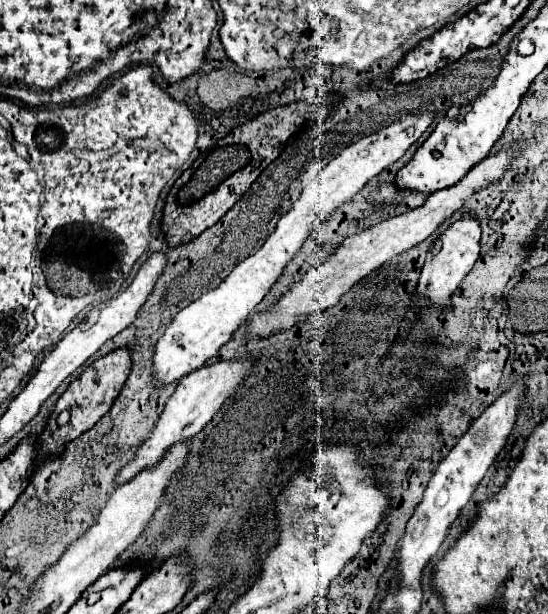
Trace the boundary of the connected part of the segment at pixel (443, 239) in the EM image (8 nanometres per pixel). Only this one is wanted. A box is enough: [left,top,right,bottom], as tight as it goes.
[417,211,481,307]

